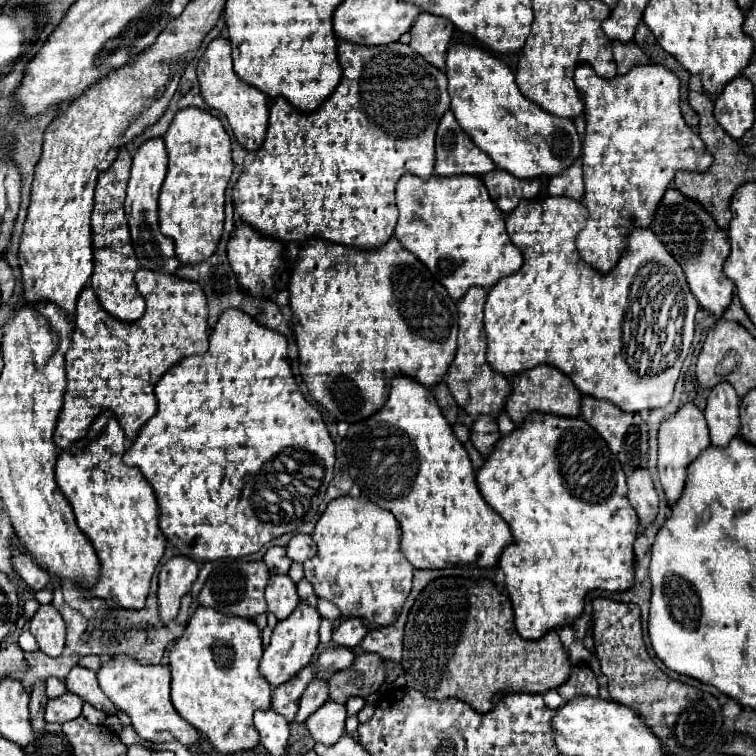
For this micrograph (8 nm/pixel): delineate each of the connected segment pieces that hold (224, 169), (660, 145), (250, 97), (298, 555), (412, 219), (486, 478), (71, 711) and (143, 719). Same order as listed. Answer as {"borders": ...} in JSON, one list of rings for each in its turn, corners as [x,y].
{"borders":[[[[185,108],[179,110],[163,136],[167,152],[169,152],[169,166],[167,176],[161,186],[159,194],[159,228],[165,236],[169,236],[175,242],[175,254],[183,264],[191,262],[203,262],[207,260],[223,234],[223,204],[225,204],[225,188],[229,182],[229,176],[233,172],[231,162],[231,140],[225,128],[221,126],[219,118],[213,114],[201,110],[201,108]]],[[[579,64],[575,68],[575,86],[585,104],[585,136],[581,146],[583,162],[583,180],[585,196],[583,204],[587,206],[587,224],[577,234],[577,250],[581,258],[607,272],[619,260],[619,254],[625,248],[625,236],[631,228],[645,228],[651,224],[651,214],[663,190],[667,190],[673,180],[675,170],[707,170],[711,166],[711,156],[705,152],[705,144],[683,120],[679,110],[679,78],[661,64],[637,64],[627,74],[615,76],[611,80],[601,78],[589,64]]],[[[215,38],[205,54],[201,56],[199,64],[197,64],[197,78],[199,78],[199,86],[201,86],[201,96],[203,100],[223,112],[231,124],[231,130],[235,134],[235,138],[239,140],[239,144],[253,152],[263,144],[265,132],[267,132],[267,120],[269,120],[269,104],[267,104],[267,96],[257,90],[255,86],[249,86],[245,82],[241,82],[241,78],[235,74],[233,64],[231,64],[231,42],[227,38]]],[[[297,534],[291,538],[291,542],[287,544],[287,556],[293,562],[307,562],[313,554],[317,552],[317,546],[313,542],[313,538],[309,534]]],[[[413,174],[401,176],[397,182],[399,222],[395,236],[411,250],[439,282],[451,298],[459,300],[471,286],[491,288],[503,276],[519,272],[523,264],[521,250],[511,244],[505,230],[503,212],[491,202],[491,196],[479,176],[431,176],[423,180]]],[[[531,412],[511,434],[505,434],[497,440],[495,448],[485,456],[483,466],[475,474],[479,492],[487,500],[493,510],[499,512],[499,516],[509,524],[513,542],[501,552],[499,556],[499,568],[505,572],[505,590],[511,598],[513,604],[513,614],[515,614],[515,626],[523,638],[541,638],[547,630],[555,630],[565,624],[573,624],[573,620],[583,612],[583,598],[589,590],[593,588],[605,588],[605,590],[627,590],[633,586],[633,542],[637,538],[637,512],[627,500],[627,484],[625,484],[625,474],[607,446],[607,442],[595,432],[591,434],[591,426],[581,418],[581,416],[557,416],[557,414],[541,414],[541,412]]],[[[63,694],[59,698],[53,698],[45,706],[45,722],[67,722],[73,718],[81,716],[83,700],[77,698],[75,694]]],[[[117,656],[117,658],[107,660],[99,668],[97,678],[99,678],[101,690],[111,698],[111,702],[115,702],[131,718],[131,726],[141,738],[153,740],[153,742],[175,740],[183,744],[185,748],[199,744],[201,732],[195,730],[189,722],[185,722],[171,704],[171,698],[169,698],[171,674],[165,666],[143,666],[133,658]]]]}

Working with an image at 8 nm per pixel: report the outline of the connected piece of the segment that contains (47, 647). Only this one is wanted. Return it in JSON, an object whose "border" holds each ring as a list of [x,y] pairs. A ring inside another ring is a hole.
{"border":[[[39,606],[29,620],[29,630],[35,636],[39,648],[49,656],[59,656],[65,648],[65,622],[61,614],[51,606]]]}

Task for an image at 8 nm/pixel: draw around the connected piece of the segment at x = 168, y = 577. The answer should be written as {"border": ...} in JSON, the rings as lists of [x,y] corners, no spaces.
{"border":[[[187,556],[169,558],[159,574],[159,612],[163,624],[177,616],[181,598],[191,590],[199,574],[199,562]]]}

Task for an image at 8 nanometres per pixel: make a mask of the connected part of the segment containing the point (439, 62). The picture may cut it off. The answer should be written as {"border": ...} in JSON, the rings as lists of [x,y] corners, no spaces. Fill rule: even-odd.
{"border":[[[421,12],[411,26],[411,42],[409,46],[419,52],[427,62],[441,68],[445,66],[445,52],[449,46],[449,40],[453,36],[453,22],[447,18],[439,18],[435,14]]]}

